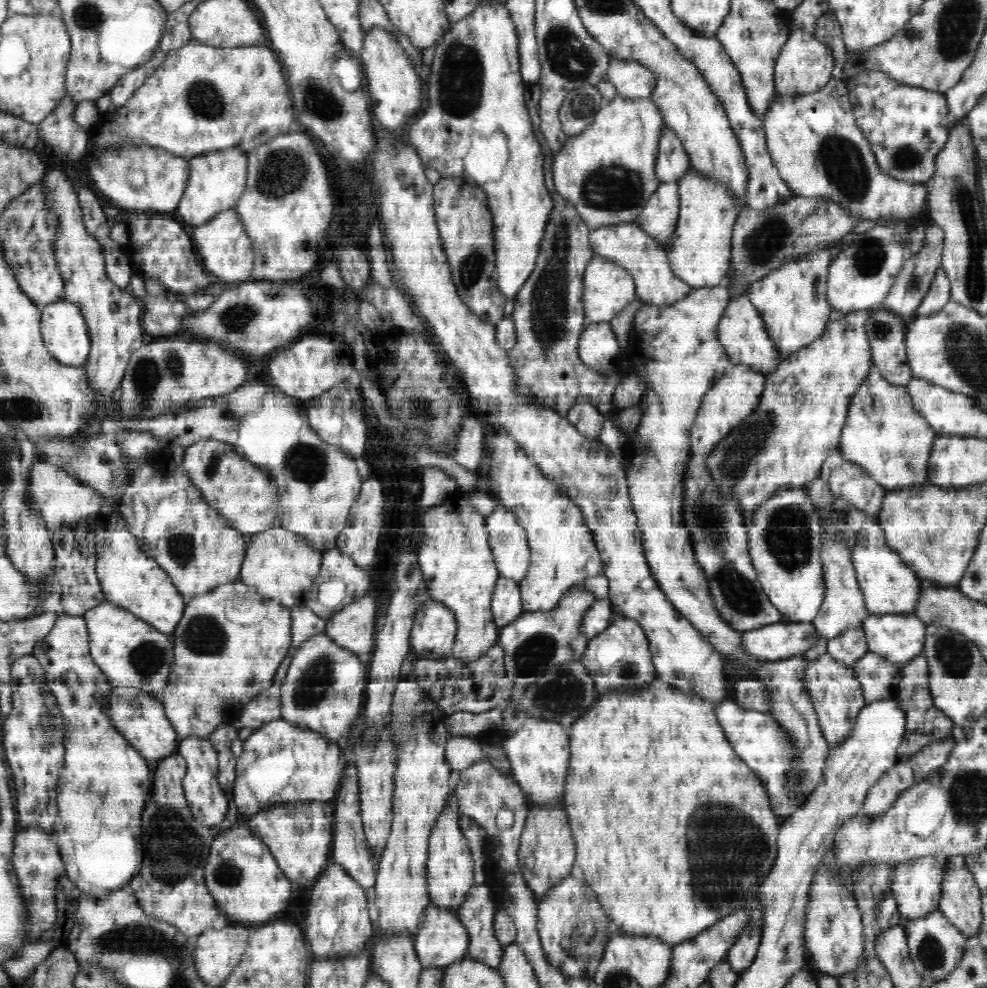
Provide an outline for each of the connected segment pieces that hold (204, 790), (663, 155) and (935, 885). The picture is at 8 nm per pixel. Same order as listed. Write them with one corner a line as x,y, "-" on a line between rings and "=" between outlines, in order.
189,736
179,741
177,753
186,761
187,773
182,782
186,801
189,802
190,813
202,825
220,824
228,814
228,799
218,782
218,757
214,745
208,739
=
662,128
658,147
657,162
654,167
662,183
674,182
692,169
689,155
685,152
682,141
672,129
=
921,857
902,862
894,870
890,890
898,904
899,914
907,919
922,918
939,911
942,896
941,884
946,874
947,862
936,857

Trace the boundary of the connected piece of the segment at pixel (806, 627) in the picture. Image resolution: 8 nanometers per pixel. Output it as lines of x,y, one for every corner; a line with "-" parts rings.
774,623
759,626
756,630
742,633
741,650
749,658
760,658
760,660
789,659
790,657
804,657
805,652
812,646
820,635
813,623

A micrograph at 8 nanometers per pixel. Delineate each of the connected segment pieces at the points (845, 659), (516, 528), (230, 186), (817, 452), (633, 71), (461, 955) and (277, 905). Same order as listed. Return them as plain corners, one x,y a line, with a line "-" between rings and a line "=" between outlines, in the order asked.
862,626
857,627
827,642
830,657
852,668
855,662
869,651
=
498,504
494,511
485,517
485,530
489,536
488,541
499,576
512,578
520,584
530,568
531,550
527,541
526,530
518,522
516,514
509,511
504,505
=
238,147
194,156
190,159
189,182
185,194
182,194
175,209
176,216
180,216
180,220
186,224
199,227
214,218
218,211
234,208
245,191
248,170
247,154
=
870,308
852,310
839,320
828,322
814,342
800,347
800,350
782,360
776,371
767,373
765,390
754,414
732,434
718,442
714,450
704,458
706,467
713,474
715,488
719,488
723,498
730,495
729,500
741,503
747,525
750,525
754,510
762,502
770,500
779,488
805,490
806,481
813,481
824,460
836,451
842,428
846,424
849,404
874,366
869,333
866,332
866,322
871,312
=
612,58
607,68
607,76
616,87
616,95
624,97
648,97
656,86
656,75
634,59
=
428,906
424,916
422,916
421,926
417,934
414,934
414,942
418,961
424,968
450,966
454,962
466,958
469,950
470,935
466,931
466,926
458,918
457,912
447,910
442,906
=
248,825
241,827
230,827
224,830
212,844
209,860
205,867
206,889
211,890
213,898
217,900
218,910
224,914
230,923
254,924
263,922
268,924
280,910
286,908
292,894
292,881
283,874
278,867
269,847
249,830

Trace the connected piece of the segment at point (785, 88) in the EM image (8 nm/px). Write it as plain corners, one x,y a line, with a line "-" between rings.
792,26
774,68
774,88
778,93
811,93
821,89
833,77
833,70
834,56
826,42

